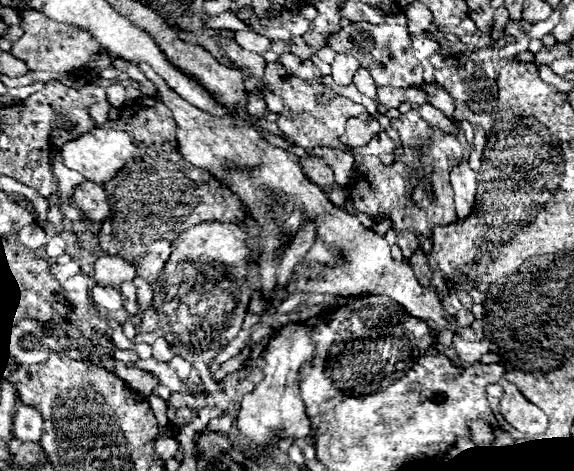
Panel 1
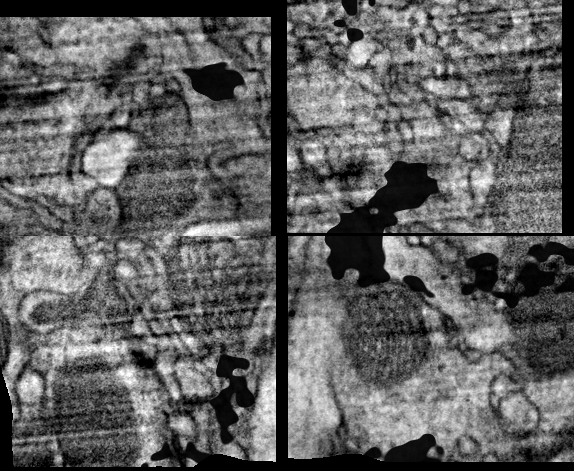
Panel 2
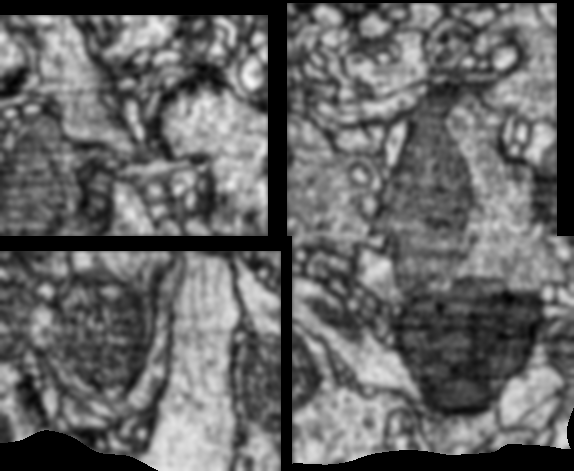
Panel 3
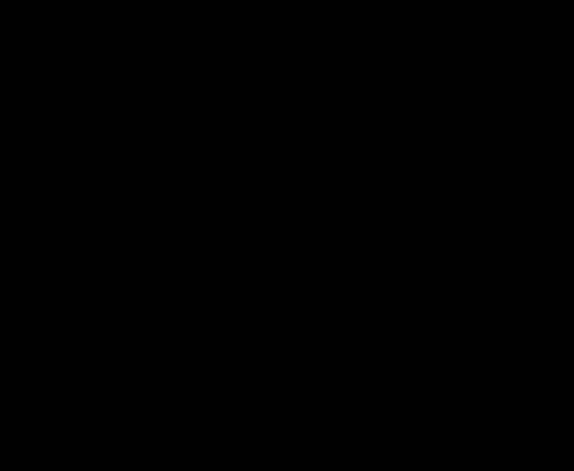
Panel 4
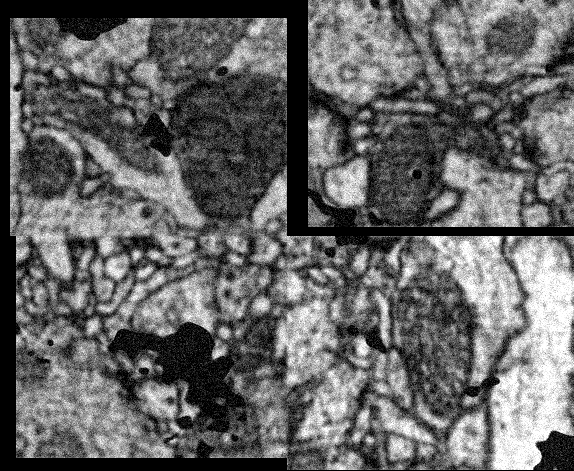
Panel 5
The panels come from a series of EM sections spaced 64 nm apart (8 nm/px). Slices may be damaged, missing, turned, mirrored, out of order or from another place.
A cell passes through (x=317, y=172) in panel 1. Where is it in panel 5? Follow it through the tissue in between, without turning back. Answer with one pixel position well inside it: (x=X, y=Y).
(x=549, y=187)

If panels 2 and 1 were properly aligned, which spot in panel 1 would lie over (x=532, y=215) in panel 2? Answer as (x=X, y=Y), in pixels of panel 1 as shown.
(x=506, y=216)

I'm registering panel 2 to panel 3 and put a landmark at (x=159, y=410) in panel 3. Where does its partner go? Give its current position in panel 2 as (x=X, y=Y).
(x=263, y=372)

